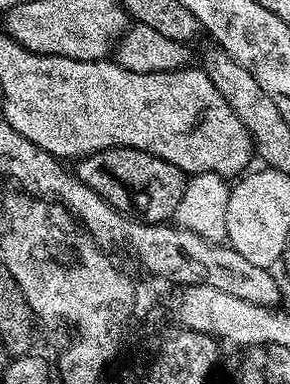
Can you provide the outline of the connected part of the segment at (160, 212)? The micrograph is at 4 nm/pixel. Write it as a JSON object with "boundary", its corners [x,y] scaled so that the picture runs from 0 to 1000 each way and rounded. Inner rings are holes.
{"boundary":[[[441,383],[331,393],[279,411],[266,430],[262,458],[290,487],[317,487],[403,555],[510,586],[572,581],[603,563],[648,474],[645,453],[593,424]]]}

